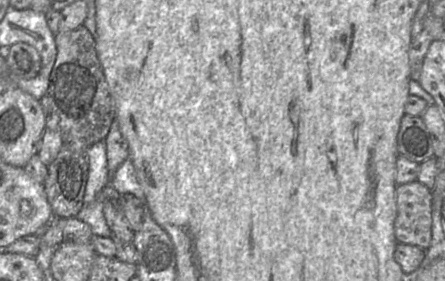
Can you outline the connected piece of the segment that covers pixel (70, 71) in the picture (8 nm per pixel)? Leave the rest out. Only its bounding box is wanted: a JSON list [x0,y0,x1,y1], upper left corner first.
[48,25,116,149]

